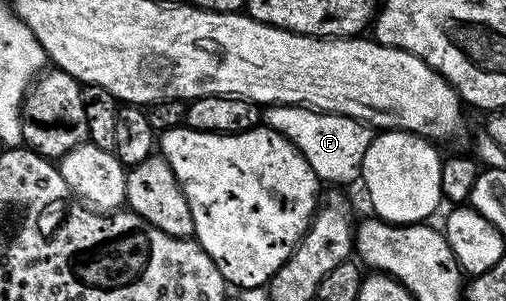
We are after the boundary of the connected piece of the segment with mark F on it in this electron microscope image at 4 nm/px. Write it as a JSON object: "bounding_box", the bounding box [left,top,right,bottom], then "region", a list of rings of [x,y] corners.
{"bounding_box":[263,104,375,186],"region":[[[274,104],[266,107],[263,112],[264,127],[274,128],[280,136],[286,138],[296,146],[307,158],[311,170],[317,175],[318,181],[329,183],[329,186],[345,186],[352,180],[356,181],[361,174],[363,154],[367,154],[367,146],[371,146],[375,135],[374,129],[359,120],[352,120],[349,116],[337,116],[333,112],[316,112],[311,114],[311,108],[302,108],[296,104]]]}

